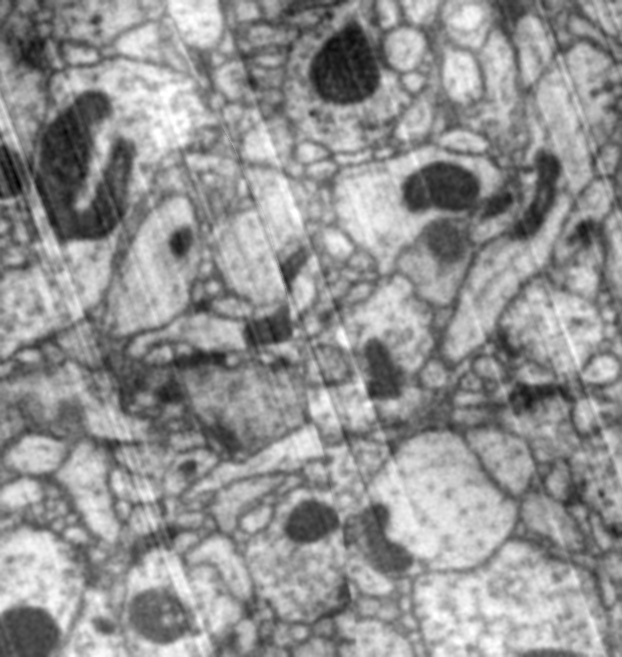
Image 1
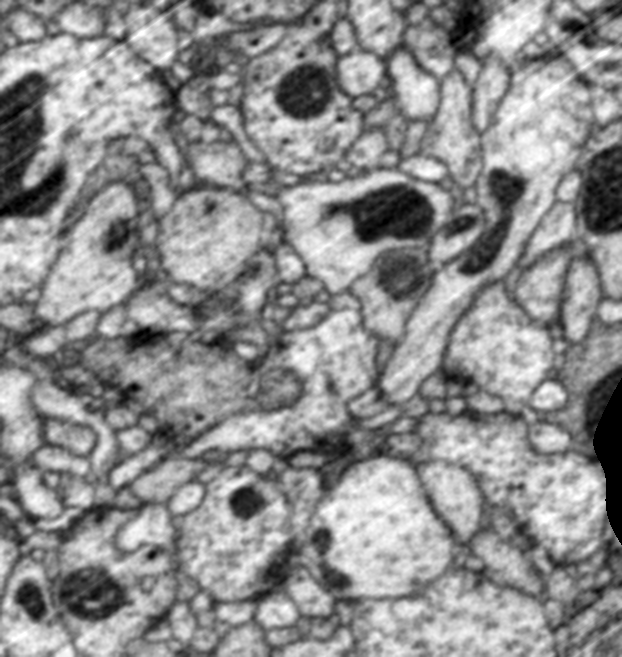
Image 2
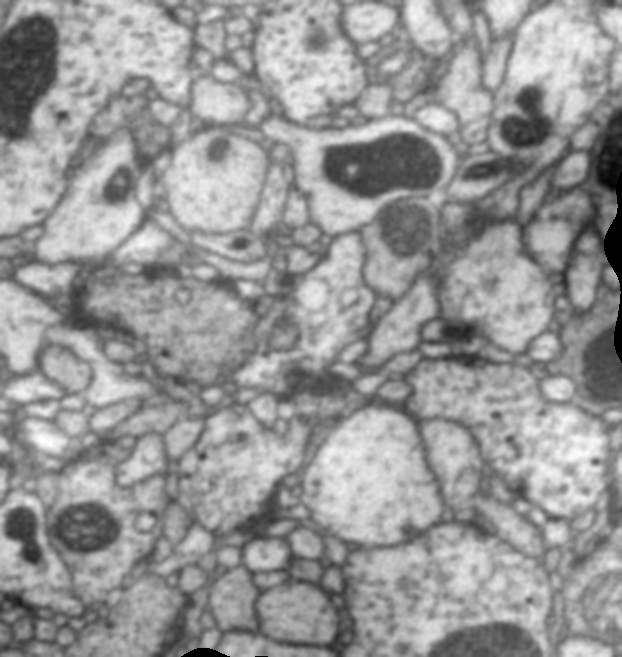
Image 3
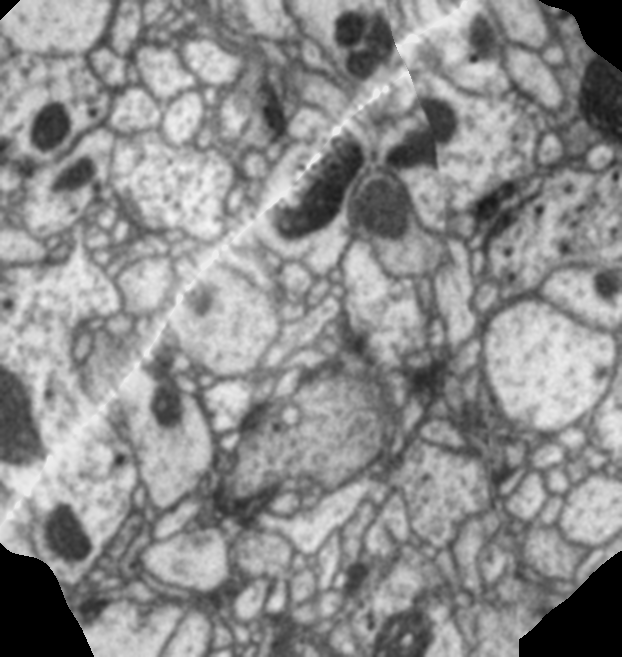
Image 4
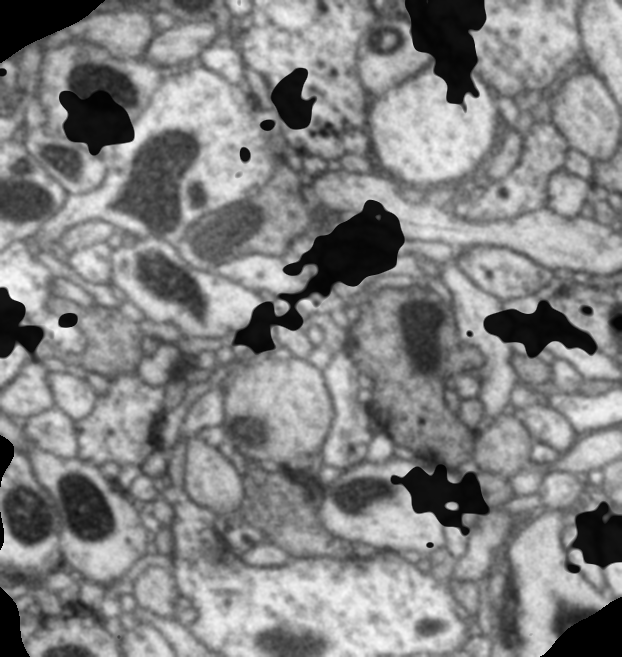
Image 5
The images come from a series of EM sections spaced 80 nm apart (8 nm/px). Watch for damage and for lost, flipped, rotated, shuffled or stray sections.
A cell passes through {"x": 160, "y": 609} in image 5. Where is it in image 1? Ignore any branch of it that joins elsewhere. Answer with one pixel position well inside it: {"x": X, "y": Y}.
{"x": 196, "y": 14}

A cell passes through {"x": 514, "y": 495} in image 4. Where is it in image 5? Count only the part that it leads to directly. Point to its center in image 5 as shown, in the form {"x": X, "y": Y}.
{"x": 567, "y": 193}

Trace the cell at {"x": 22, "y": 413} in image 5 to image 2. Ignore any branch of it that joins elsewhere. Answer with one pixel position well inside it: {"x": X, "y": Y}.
{"x": 379, "y": 27}

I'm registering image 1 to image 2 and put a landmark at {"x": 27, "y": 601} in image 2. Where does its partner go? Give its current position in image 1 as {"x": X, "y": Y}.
{"x": 94, "y": 625}

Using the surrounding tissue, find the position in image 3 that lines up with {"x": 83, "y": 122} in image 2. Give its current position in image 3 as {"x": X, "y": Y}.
{"x": 97, "y": 56}

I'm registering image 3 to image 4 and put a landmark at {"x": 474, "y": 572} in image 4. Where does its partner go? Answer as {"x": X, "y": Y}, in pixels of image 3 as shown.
{"x": 184, "y": 539}

